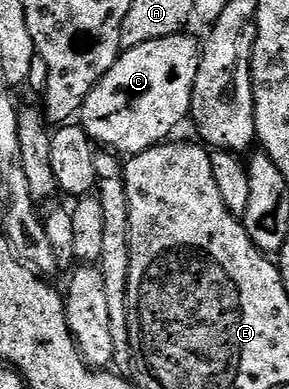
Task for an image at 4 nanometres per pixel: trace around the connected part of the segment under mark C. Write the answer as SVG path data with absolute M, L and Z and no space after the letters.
M181 32L124 50L114 68L110 68L110 72L106 72L106 76L102 76L102 80L92 89L90 96L86 96L78 115L79 125L83 126L93 142L120 156L141 154L171 139L176 126L182 125L184 118L186 122L192 113L192 93L199 72L201 47L201 43L196 43L188 32Z

